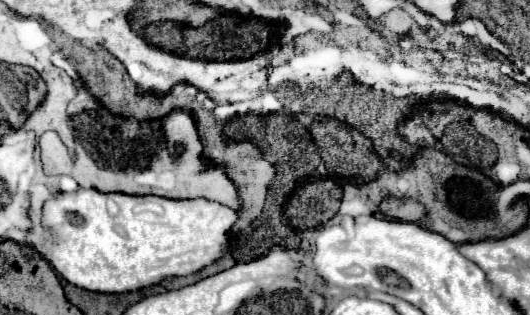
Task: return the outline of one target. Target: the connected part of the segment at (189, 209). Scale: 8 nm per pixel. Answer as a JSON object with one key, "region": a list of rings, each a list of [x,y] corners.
{"region":[[[79,189],[73,193],[53,193],[43,203],[41,225],[53,233],[49,263],[69,283],[87,291],[125,293],[151,287],[161,277],[183,277],[217,261],[229,247],[229,231],[237,213],[221,203],[207,199],[167,199],[157,195],[101,193],[97,189]]]}

